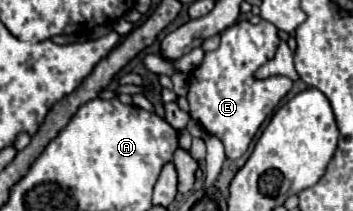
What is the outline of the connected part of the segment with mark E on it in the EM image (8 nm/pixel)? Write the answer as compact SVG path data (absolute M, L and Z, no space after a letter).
M238 21L222 31L220 47L206 53L204 61L190 73L190 117L224 143L228 159L238 159L244 155L258 127L274 111L280 99L292 89L292 79L282 75L266 79L254 77L262 65L274 59L278 41L278 29L272 23L260 21L258 25L252 25L250 21Z

